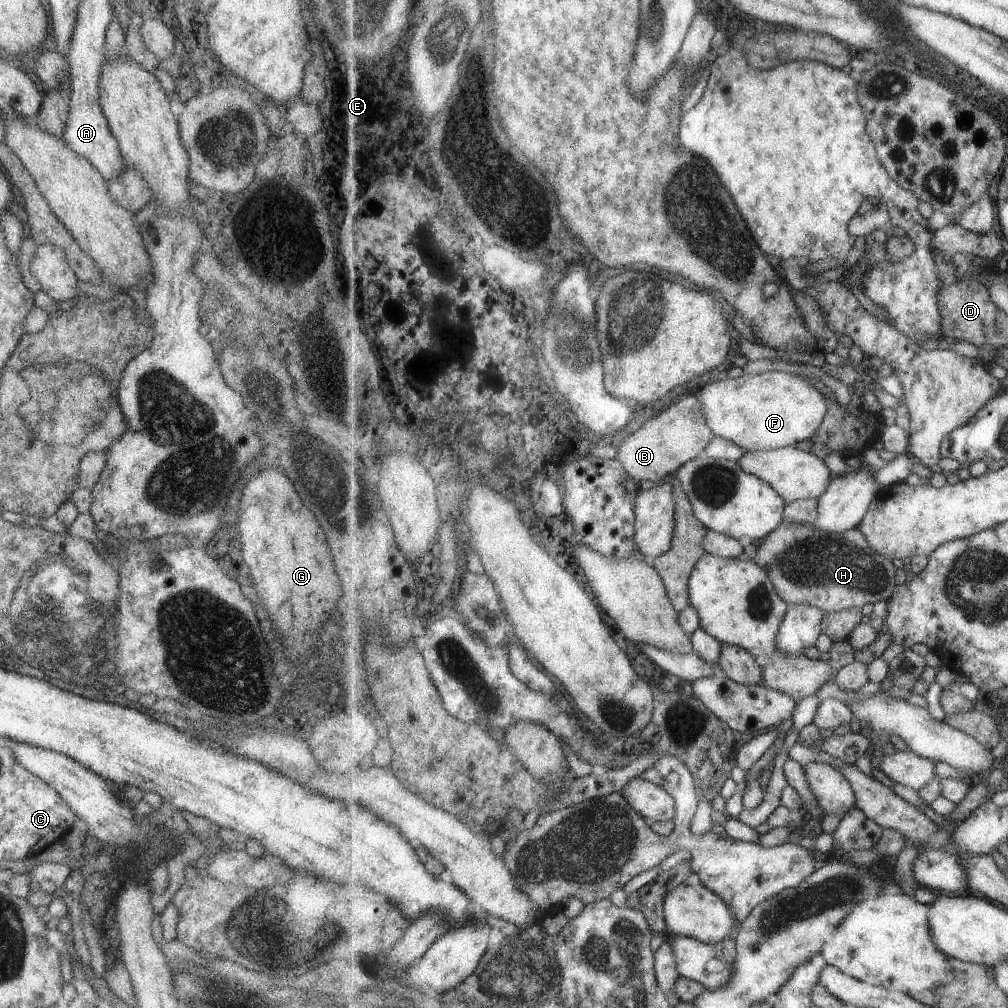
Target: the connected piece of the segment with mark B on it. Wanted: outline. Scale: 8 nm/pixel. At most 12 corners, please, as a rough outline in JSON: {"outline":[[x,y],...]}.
{"outline":[[698,394],[684,395],[618,447],[656,486],[714,436]]}

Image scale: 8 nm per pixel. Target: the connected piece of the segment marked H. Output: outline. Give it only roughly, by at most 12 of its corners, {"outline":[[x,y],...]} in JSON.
{"outline":[[782,523],[754,559],[787,603],[889,601],[895,562],[858,527]]}

